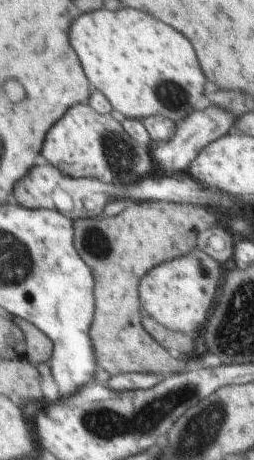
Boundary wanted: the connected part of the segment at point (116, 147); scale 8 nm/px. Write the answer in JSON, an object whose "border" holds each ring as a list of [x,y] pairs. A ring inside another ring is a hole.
{"border":[[[88,103],[72,106],[65,117],[56,123],[54,131],[50,131],[50,135],[46,137],[46,143],[44,143],[41,151],[41,159],[57,167],[71,178],[94,178],[107,184],[123,184],[124,186],[135,184],[148,176],[148,173],[152,173],[156,167],[154,159],[150,157],[148,146],[130,137],[123,126],[123,122],[119,123],[110,114],[98,113]]]}

